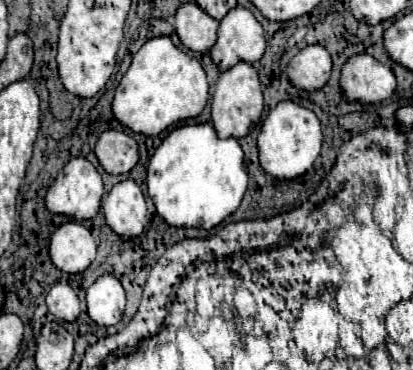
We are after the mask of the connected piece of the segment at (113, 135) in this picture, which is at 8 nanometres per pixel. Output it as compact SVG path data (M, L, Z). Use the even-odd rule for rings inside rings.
M105 130L97 140L95 154L99 164L113 176L129 174L139 160L135 138L121 130Z

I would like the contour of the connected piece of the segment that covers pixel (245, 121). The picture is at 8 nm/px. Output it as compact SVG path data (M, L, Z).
M245 62L235 64L233 68L225 70L215 84L211 108L213 108L211 122L217 130L217 136L221 136L221 138L247 136L259 124L261 114L263 114L263 92L261 92L261 82L259 82L257 70Z

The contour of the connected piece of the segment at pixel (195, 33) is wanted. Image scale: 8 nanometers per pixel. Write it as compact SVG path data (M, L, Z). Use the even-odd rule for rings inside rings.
M187 2L177 10L175 30L181 42L195 52L207 52L217 42L219 20L213 20L195 2Z

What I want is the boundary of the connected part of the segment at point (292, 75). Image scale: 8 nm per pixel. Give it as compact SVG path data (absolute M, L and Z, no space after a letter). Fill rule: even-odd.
M305 46L299 54L289 62L289 80L293 86L303 90L317 90L323 88L331 76L331 54L319 46Z

